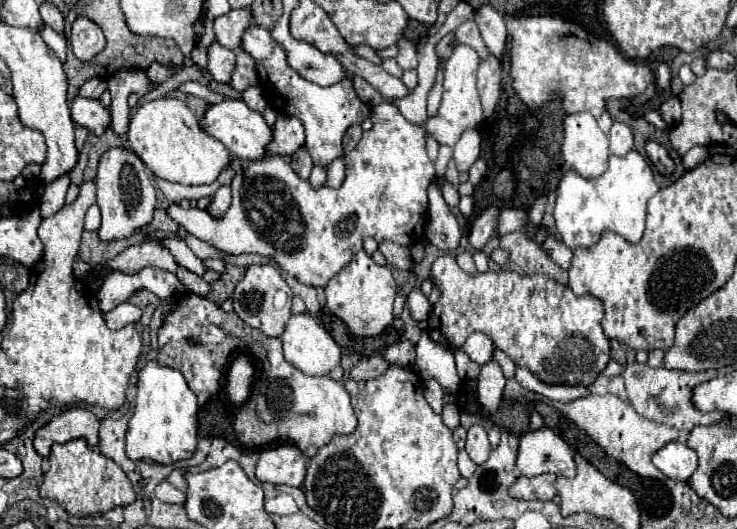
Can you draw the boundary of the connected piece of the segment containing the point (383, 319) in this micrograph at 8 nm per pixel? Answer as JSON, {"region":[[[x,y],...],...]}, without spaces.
{"region":[[[357,251],[349,265],[343,267],[339,275],[335,275],[325,287],[327,309],[341,317],[353,335],[373,337],[379,335],[387,325],[393,323],[393,299],[397,293],[395,279],[389,267],[377,265],[365,251]]]}

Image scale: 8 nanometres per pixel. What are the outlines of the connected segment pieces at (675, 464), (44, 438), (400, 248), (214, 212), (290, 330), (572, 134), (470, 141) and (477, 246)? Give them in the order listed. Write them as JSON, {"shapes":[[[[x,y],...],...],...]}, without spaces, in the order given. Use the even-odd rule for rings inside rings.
{"shapes":[[[[681,441],[667,443],[653,457],[655,467],[675,481],[689,481],[697,469],[697,453]]],[[[77,407],[55,415],[47,425],[37,429],[33,437],[33,447],[41,457],[47,457],[51,453],[53,443],[65,443],[79,437],[83,437],[89,447],[97,447],[99,419],[91,411]]],[[[381,243],[379,251],[387,257],[387,263],[393,265],[399,271],[411,271],[413,269],[413,257],[411,257],[411,249],[399,243]]],[[[225,185],[225,187],[221,187],[221,189],[213,195],[211,203],[207,205],[207,213],[209,213],[211,217],[219,219],[219,217],[225,215],[225,211],[229,209],[229,205],[231,205],[231,189]]],[[[307,313],[301,315],[291,315],[285,333],[281,335],[283,339],[283,351],[285,351],[285,359],[287,363],[291,363],[295,369],[303,371],[305,375],[329,375],[331,369],[335,369],[341,363],[341,353],[343,349],[335,343],[335,339],[325,331],[325,327],[315,321],[313,317],[309,317]]],[[[587,111],[567,115],[563,129],[565,163],[587,179],[603,175],[607,171],[609,139],[599,129],[595,117]]],[[[469,129],[461,135],[459,143],[453,147],[455,155],[455,163],[457,163],[457,169],[459,173],[465,173],[469,171],[469,167],[475,163],[475,159],[479,157],[479,151],[481,151],[481,137],[479,137],[479,131],[477,129]]],[[[497,207],[483,209],[481,215],[475,219],[475,223],[471,225],[471,231],[469,231],[469,245],[475,251],[481,251],[491,237],[497,237],[497,221],[499,221]]]]}

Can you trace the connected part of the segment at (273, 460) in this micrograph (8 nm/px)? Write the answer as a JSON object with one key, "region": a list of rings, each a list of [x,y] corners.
{"region":[[[281,445],[261,453],[255,473],[261,483],[301,487],[305,471],[307,471],[305,455],[293,445]]]}

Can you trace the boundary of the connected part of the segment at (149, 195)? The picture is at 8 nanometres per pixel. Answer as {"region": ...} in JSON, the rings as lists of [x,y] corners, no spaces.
{"region":[[[109,149],[97,169],[97,205],[101,209],[101,227],[97,231],[101,241],[115,241],[131,237],[137,229],[145,227],[153,219],[155,211],[155,187],[149,179],[145,163],[129,149]]]}

